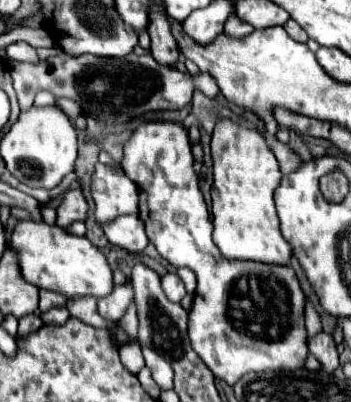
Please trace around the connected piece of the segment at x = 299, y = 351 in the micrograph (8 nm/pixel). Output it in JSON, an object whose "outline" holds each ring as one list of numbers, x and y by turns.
{"outline":[[147,121,141,123,135,133,131,135,131,139,125,143,125,157,121,161,125,175,135,183,137,193,139,193,139,219,145,225,145,233,149,237,149,241,157,247,159,255,163,259,167,259,171,265,175,267,189,267,195,275,197,275,197,291,195,291,195,299,193,299,193,307,189,311,189,339,191,339,191,347,195,349,195,353,205,361,205,365,213,371,213,375,217,379,223,379,227,385,237,383,245,373,259,373,259,371,293,371,303,367,303,361,307,357,307,333,305,333,305,325,303,325,303,311,305,311,305,295,299,287,299,281,295,277,293,267,289,265,265,265,265,263,255,263,255,261,227,261,221,251,217,249,217,245,211,239,211,221,209,221,209,211,205,207,203,195,199,191,199,179,197,173,193,169,193,153,191,153,191,143,187,137,187,131,183,129,181,123,171,123,171,121]]}

